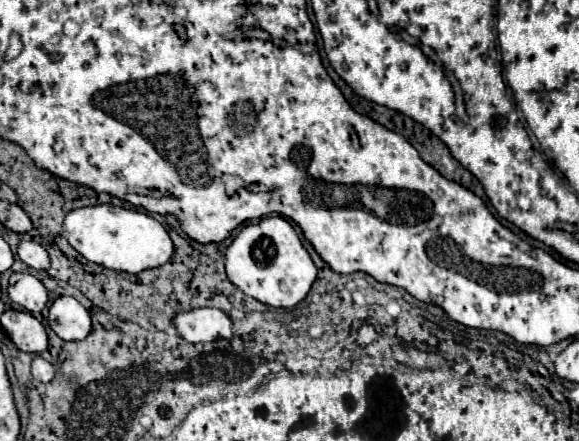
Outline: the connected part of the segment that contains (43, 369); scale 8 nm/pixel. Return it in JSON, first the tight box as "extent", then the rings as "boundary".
{"extent":[32,355,54,383],"boundary":[[[36,355],[34,361],[32,361],[32,375],[34,375],[34,379],[38,379],[42,383],[48,383],[48,381],[54,379],[54,367],[46,359]]]}

